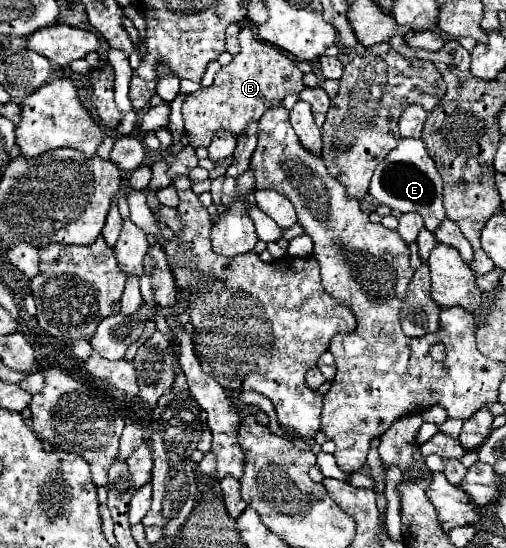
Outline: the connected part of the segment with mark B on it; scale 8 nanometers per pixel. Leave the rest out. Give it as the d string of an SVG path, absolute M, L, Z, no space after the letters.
M242 28L242 50L228 66L220 68L214 84L208 90L188 94L182 104L190 146L208 146L214 132L220 128L242 136L248 124L262 118L266 108L278 106L286 94L300 94L304 90L302 80L304 72L298 70L298 66L288 56L284 56L272 44L260 40L254 34L254 28Z

